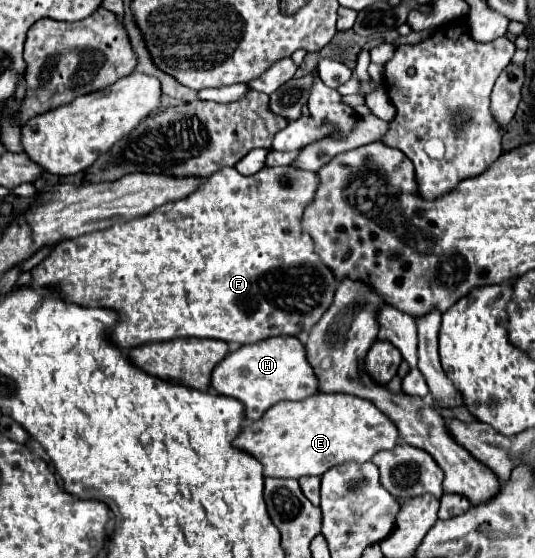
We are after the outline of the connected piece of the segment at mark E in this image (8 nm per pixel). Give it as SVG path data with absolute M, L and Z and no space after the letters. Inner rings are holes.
M317 393L301 401L281 401L275 403L259 421L245 421L241 433L235 437L235 449L249 453L263 465L265 477L277 479L301 479L305 475L323 475L327 469L341 465L345 461L369 461L375 453L383 449L393 449L397 445L399 431L393 421L381 413L371 401L343 395L343 393Z

